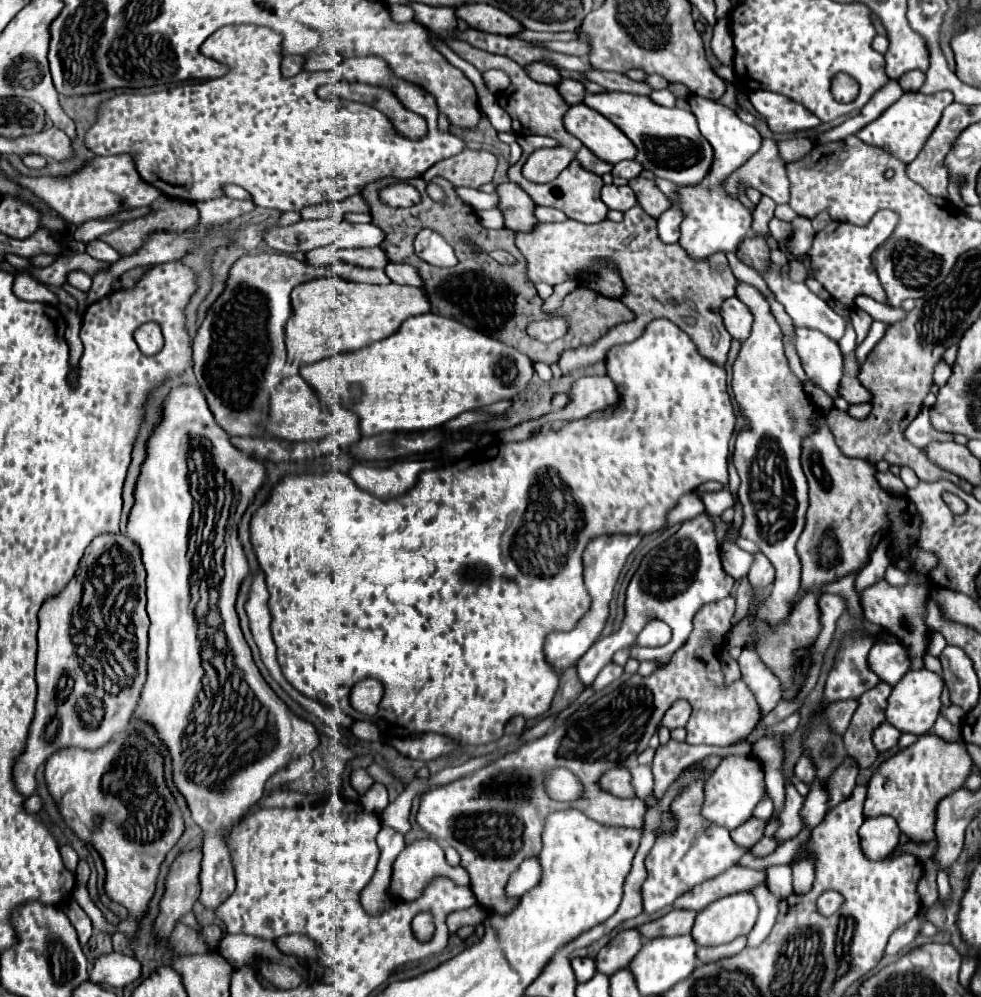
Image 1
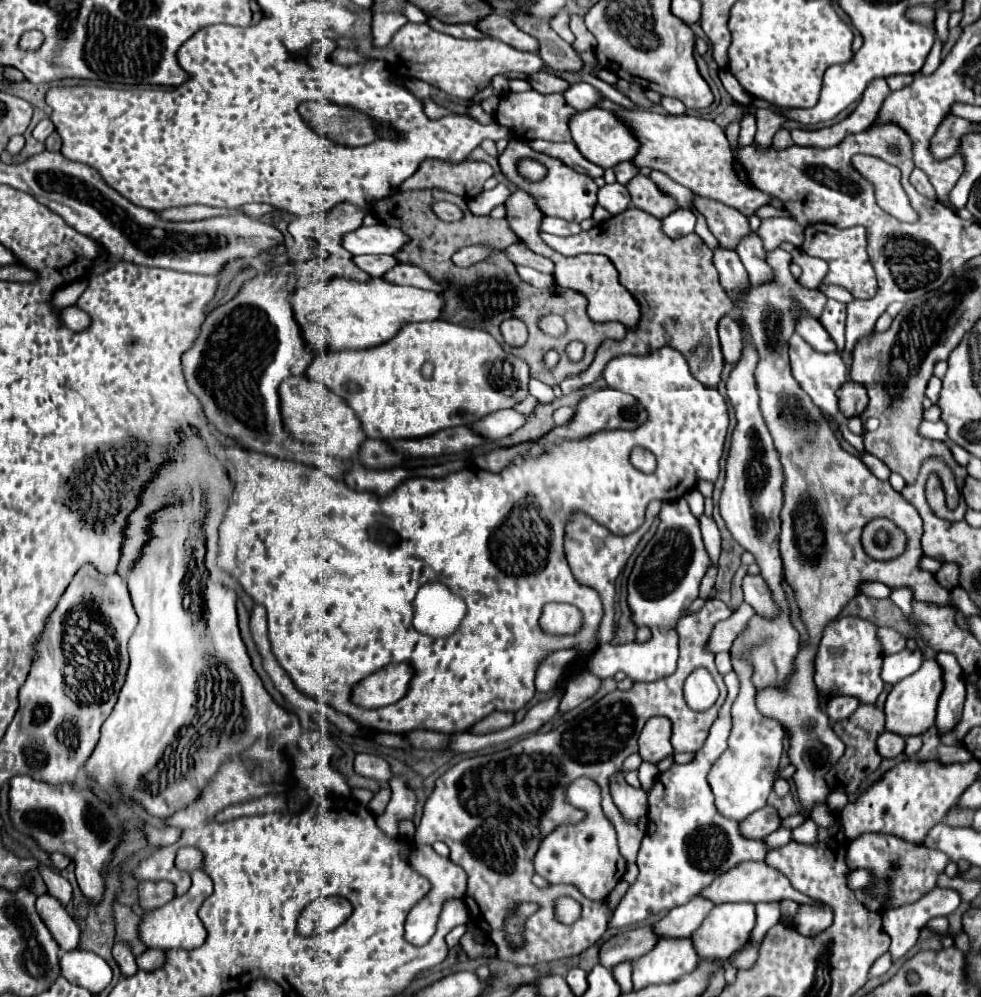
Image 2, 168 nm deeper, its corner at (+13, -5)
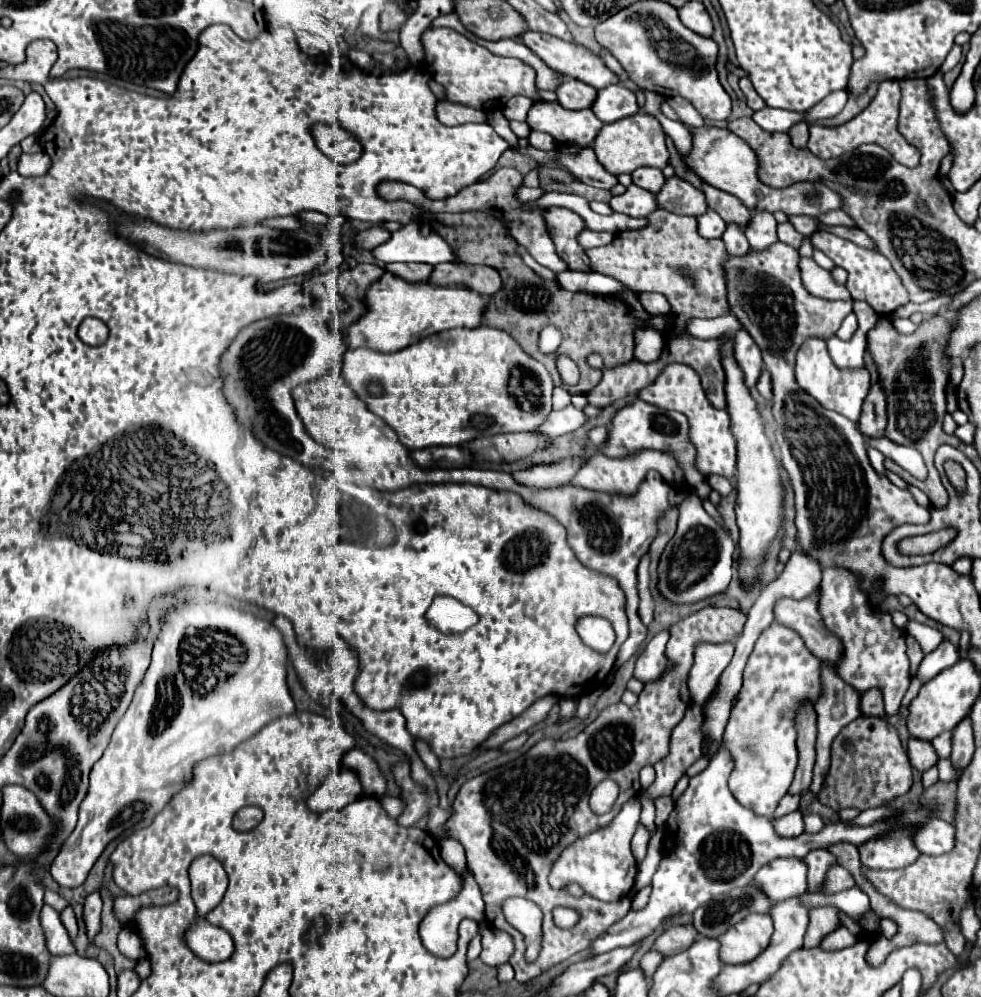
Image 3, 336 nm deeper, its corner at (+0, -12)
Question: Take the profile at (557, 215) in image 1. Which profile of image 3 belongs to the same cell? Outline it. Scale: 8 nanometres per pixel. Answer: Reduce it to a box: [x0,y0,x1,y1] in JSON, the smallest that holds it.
[578,230,614,248]

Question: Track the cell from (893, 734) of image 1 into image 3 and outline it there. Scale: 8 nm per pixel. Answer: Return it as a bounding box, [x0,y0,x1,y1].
[908,738,940,772]

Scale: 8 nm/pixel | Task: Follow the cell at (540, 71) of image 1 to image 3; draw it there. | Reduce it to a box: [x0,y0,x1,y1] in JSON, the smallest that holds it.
[556,80,596,110]

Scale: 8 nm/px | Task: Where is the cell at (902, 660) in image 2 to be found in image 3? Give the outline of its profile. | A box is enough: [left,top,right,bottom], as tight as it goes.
[918,640,960,682]

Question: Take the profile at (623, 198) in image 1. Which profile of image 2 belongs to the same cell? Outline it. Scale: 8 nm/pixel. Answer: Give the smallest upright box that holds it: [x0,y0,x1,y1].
[599,183,631,215]

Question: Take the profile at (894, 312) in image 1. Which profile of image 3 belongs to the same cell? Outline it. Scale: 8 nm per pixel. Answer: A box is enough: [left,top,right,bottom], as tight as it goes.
[800,256,850,300]

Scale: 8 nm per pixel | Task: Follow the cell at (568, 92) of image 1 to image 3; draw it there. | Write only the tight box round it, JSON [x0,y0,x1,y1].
[592,84,640,124]

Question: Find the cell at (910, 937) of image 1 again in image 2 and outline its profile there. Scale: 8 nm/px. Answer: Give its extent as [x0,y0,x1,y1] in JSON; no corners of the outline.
[871,951,891,977]

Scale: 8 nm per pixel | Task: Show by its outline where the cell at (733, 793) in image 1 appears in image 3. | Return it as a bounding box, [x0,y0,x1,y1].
[722,622,822,818]

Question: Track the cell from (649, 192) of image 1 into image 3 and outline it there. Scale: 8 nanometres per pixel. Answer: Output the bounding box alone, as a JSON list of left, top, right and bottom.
[656,176,706,216]

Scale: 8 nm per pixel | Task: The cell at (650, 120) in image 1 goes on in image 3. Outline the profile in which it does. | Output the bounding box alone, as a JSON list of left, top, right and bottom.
[686,126,844,218]

